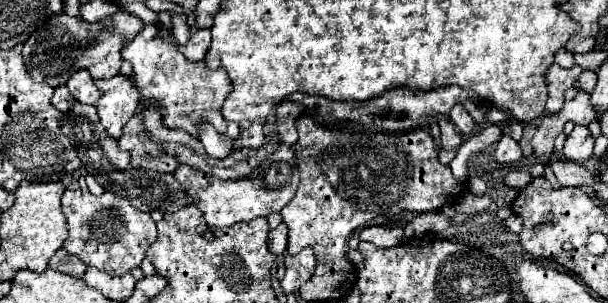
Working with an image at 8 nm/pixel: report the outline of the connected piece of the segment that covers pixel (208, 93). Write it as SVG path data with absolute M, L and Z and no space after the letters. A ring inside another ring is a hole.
M146 25L132 43L122 49L122 57L134 65L136 85L146 101L156 101L162 107L166 127L182 129L192 137L198 137L198 125L208 121L218 133L226 133L226 121L220 113L224 99L228 97L230 79L222 69L208 69L206 63L190 63L174 45L158 37L158 25Z

